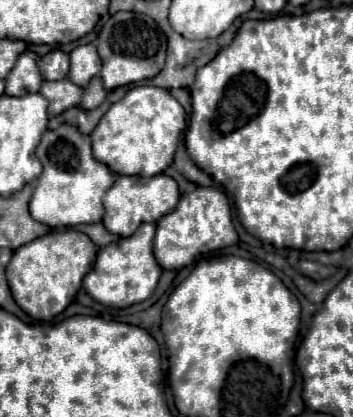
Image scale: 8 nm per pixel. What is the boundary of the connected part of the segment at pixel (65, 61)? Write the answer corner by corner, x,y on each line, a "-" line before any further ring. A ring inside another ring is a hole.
53,49
39,59
37,67
39,67
43,79
49,79
49,81
65,79
69,73
69,55
63,53
61,49

